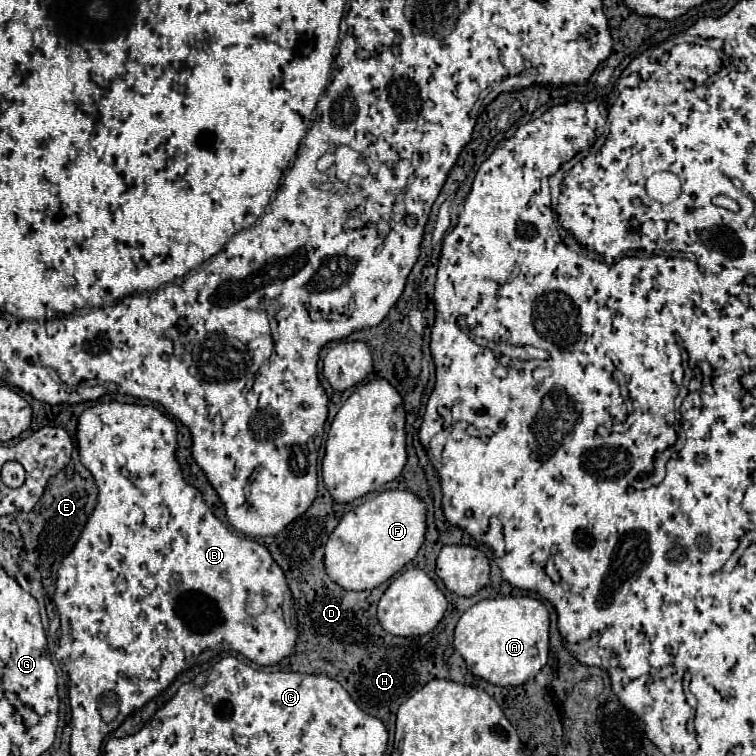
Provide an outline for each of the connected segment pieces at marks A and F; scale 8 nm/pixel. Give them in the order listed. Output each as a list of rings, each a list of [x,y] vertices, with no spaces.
[[[504,596],[504,598],[488,598],[472,608],[468,608],[456,624],[454,630],[454,646],[466,660],[468,670],[498,686],[518,686],[532,680],[540,668],[548,662],[548,628],[550,628],[550,614],[546,606],[530,596]]]
[[[386,490],[342,516],[324,550],[328,576],[346,590],[372,590],[414,560],[426,538],[426,502],[410,490]]]

